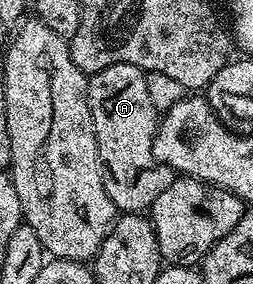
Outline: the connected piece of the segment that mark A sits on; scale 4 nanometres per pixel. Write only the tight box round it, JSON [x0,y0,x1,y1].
[87,64,177,213]

